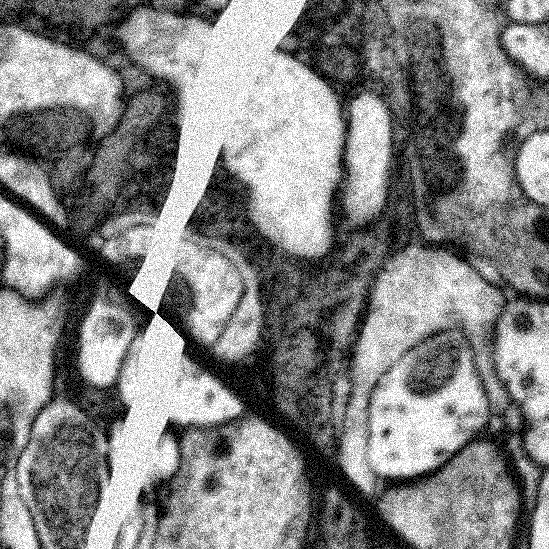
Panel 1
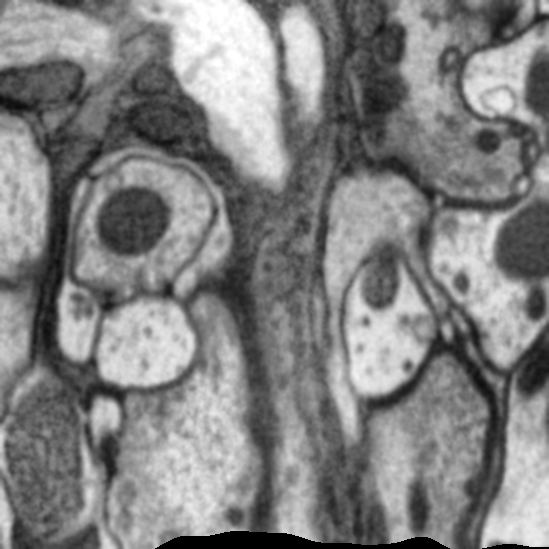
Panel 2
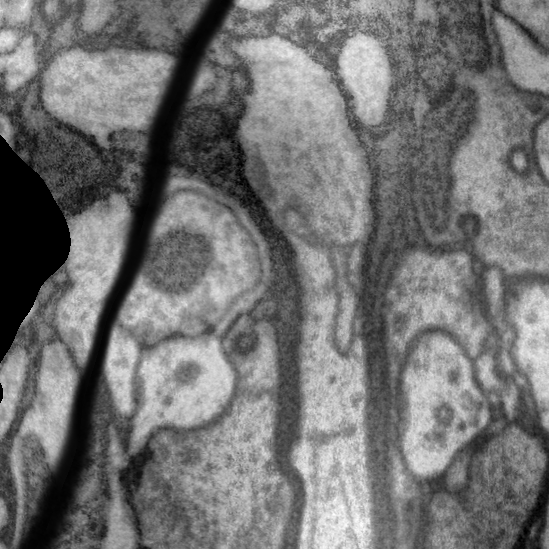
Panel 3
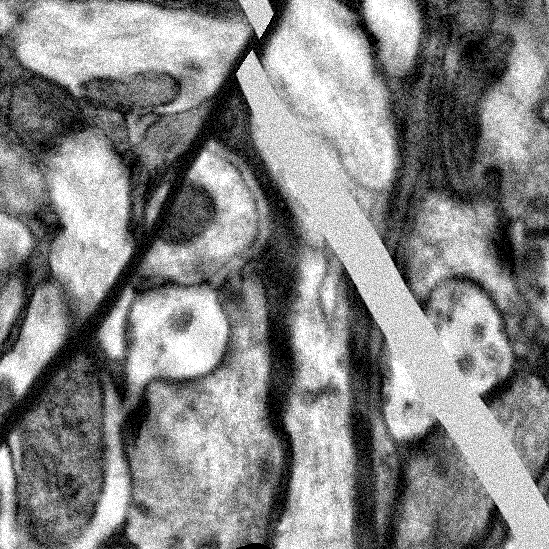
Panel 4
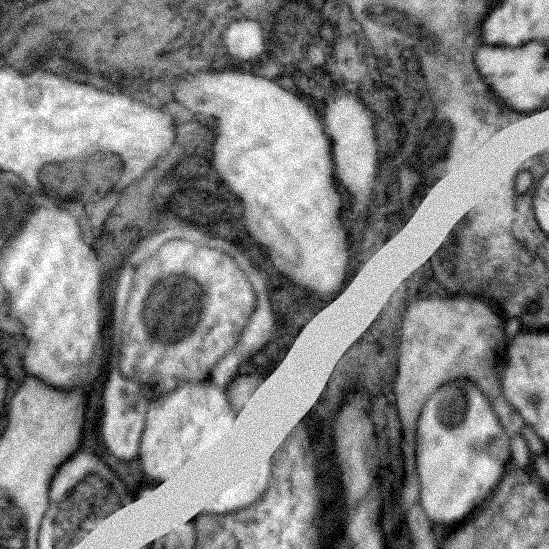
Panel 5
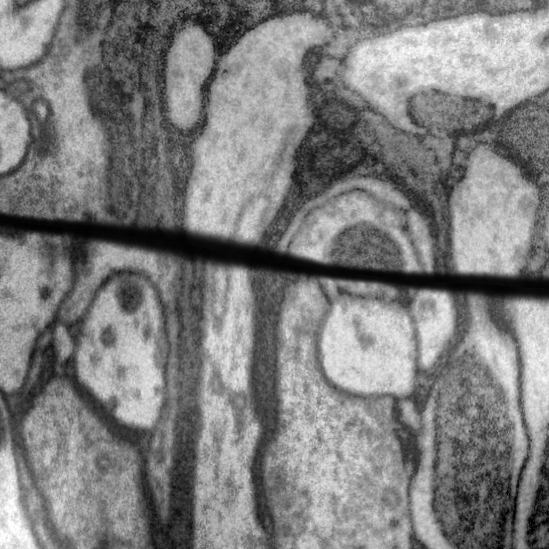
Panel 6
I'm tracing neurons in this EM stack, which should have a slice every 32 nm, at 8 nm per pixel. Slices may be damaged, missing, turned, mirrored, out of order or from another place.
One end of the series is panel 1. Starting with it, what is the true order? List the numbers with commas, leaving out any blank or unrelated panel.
1, 2, 5, 6, 4, 3

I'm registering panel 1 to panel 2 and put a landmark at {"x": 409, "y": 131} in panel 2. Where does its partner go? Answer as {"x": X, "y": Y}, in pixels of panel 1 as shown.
{"x": 465, "y": 216}

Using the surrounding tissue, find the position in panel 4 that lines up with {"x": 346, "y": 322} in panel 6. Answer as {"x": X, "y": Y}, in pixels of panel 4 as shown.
{"x": 203, "y": 309}

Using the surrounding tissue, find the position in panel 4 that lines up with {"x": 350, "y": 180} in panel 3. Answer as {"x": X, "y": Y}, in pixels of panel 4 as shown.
{"x": 379, "y": 125}

